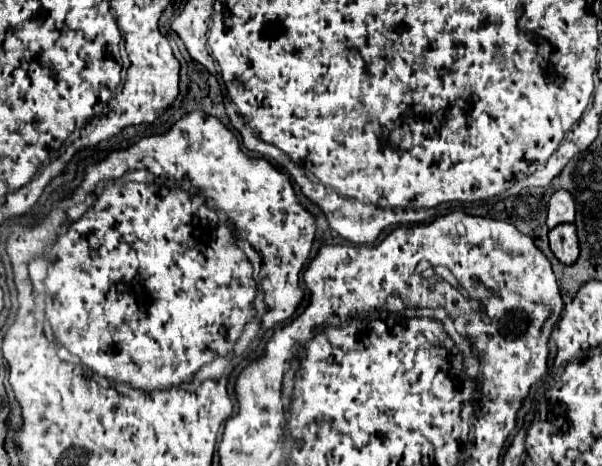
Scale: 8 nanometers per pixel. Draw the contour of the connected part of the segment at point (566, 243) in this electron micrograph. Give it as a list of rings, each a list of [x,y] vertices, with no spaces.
[[[558,224],[558,228],[552,228],[548,232],[550,238],[550,248],[554,256],[562,264],[574,264],[580,248],[578,248],[578,238],[576,238],[576,226],[574,224]]]

